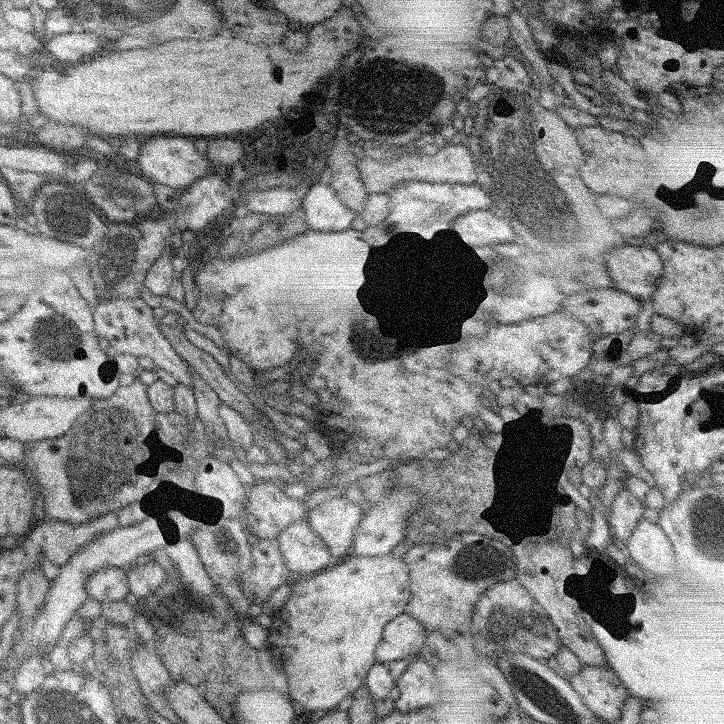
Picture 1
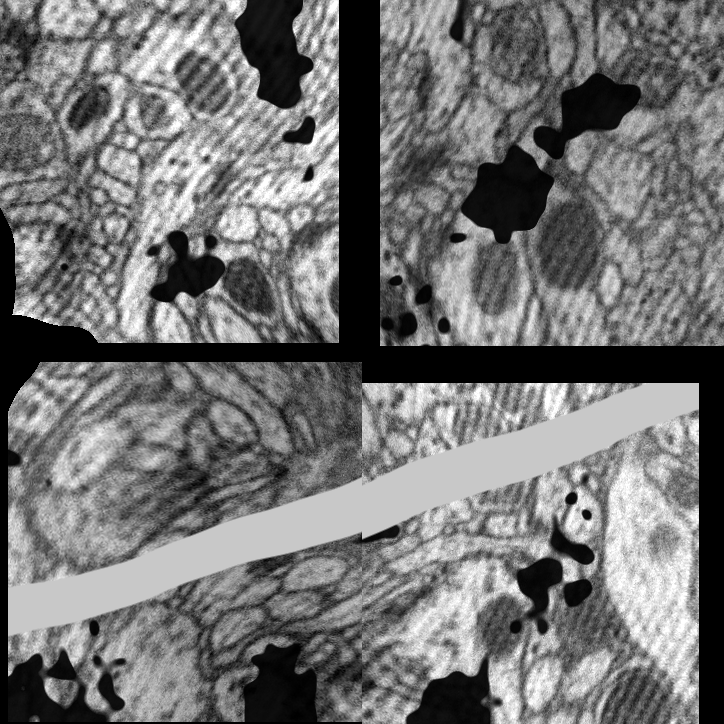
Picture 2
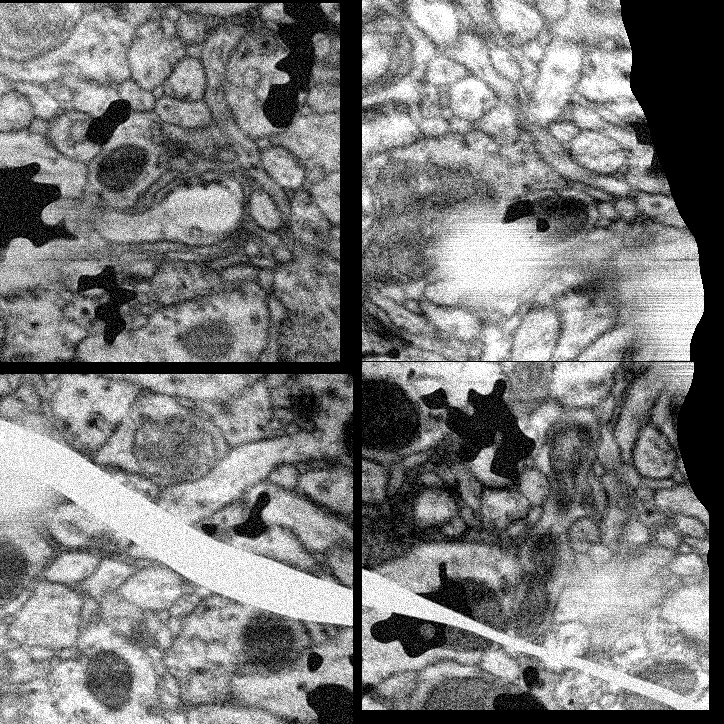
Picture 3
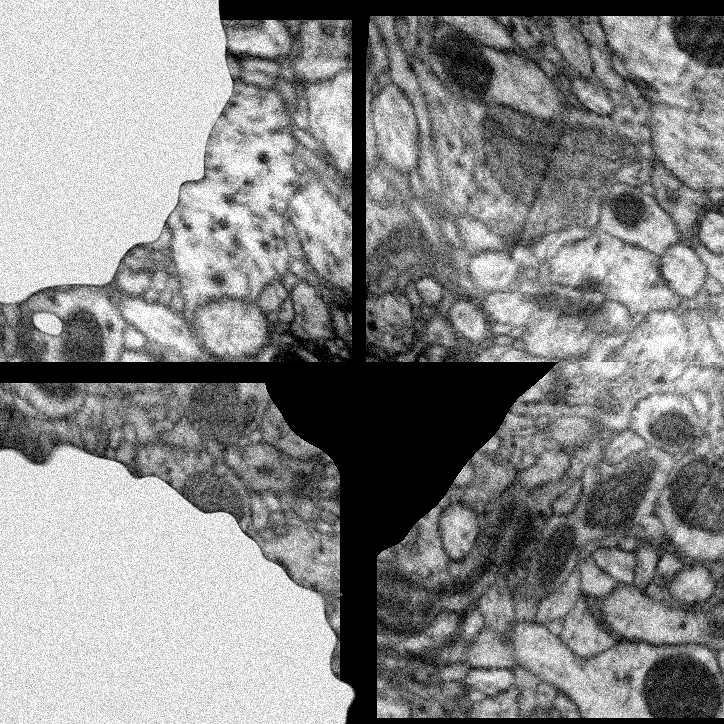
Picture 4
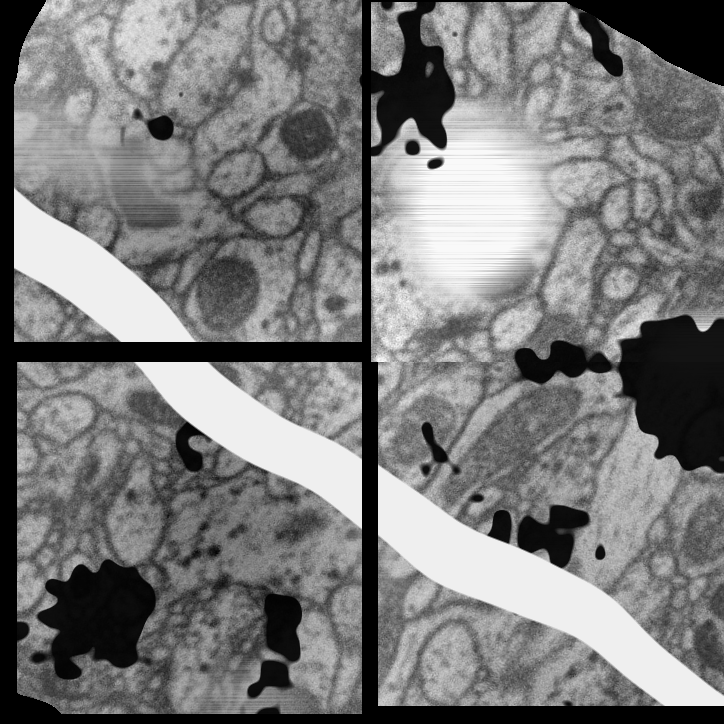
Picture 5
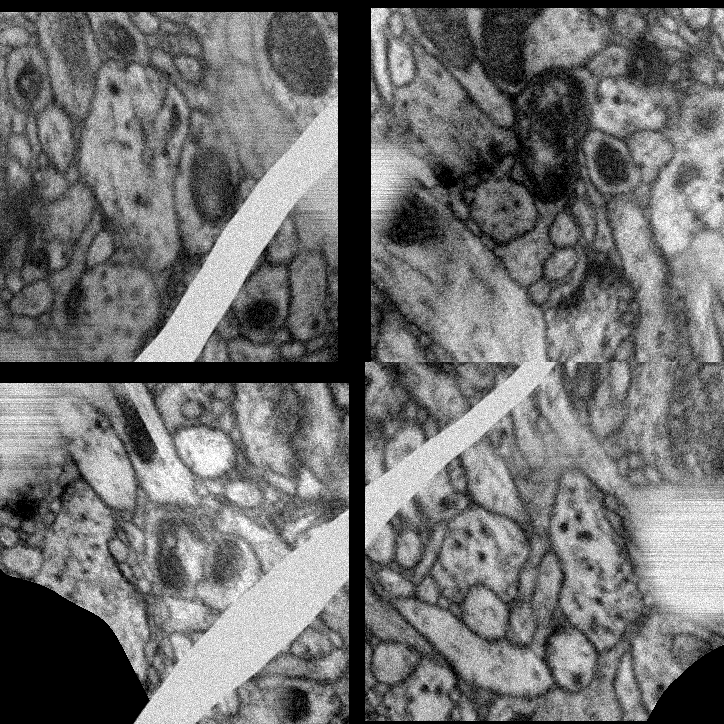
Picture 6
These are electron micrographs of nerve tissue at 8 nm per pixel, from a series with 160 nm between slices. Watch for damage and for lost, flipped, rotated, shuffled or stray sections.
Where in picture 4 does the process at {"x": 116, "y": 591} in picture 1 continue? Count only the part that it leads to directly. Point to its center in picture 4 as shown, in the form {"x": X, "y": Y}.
{"x": 495, "y": 272}

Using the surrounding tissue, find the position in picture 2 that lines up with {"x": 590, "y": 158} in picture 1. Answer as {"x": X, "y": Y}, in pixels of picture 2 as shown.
{"x": 621, "y": 157}

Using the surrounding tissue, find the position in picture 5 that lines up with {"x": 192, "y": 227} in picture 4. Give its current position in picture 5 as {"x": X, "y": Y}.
{"x": 214, "y": 507}

